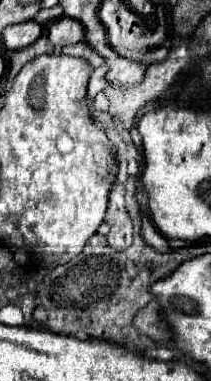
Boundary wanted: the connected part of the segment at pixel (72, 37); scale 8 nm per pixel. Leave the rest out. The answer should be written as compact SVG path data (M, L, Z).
M64 16L48 26L48 38L50 44L60 50L64 46L78 44L84 38L84 26L78 20L70 20L68 16Z

